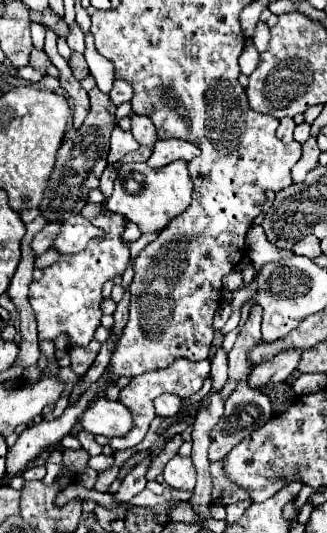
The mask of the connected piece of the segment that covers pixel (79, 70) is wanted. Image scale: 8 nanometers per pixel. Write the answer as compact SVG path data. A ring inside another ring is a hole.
M72 53L72 59L70 59L70 69L72 69L72 73L74 73L74 77L80 81L80 79L84 79L90 71L88 71L88 65L86 65L86 61L84 61L84 55L80 55L80 53Z

